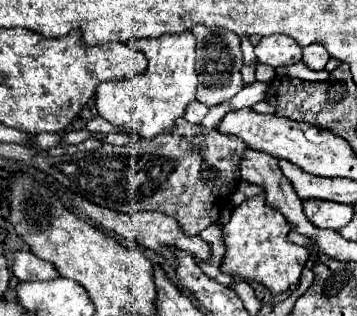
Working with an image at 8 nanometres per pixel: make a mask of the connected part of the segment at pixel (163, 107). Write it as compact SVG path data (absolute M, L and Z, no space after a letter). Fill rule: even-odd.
M188 31L180 35L160 35L156 39L146 37L134 41L132 45L146 56L146 71L136 77L100 83L96 91L96 107L100 117L120 127L122 133L136 133L140 141L150 141L158 133L170 131L176 119L184 117L186 107L196 101L196 39Z

